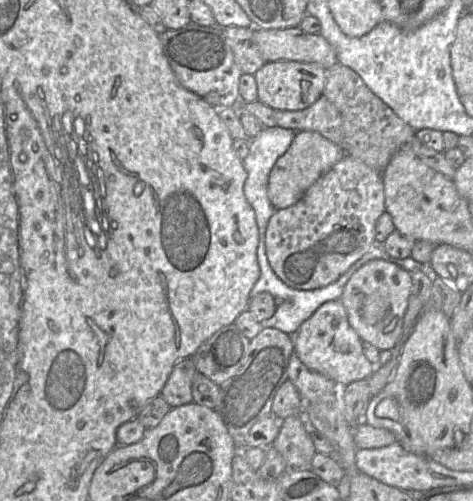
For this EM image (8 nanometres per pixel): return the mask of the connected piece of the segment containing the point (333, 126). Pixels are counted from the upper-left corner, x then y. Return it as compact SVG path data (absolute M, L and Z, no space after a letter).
M324 96L311 106L296 111L274 110L277 126L295 131L314 131L343 149L343 121L336 107Z

